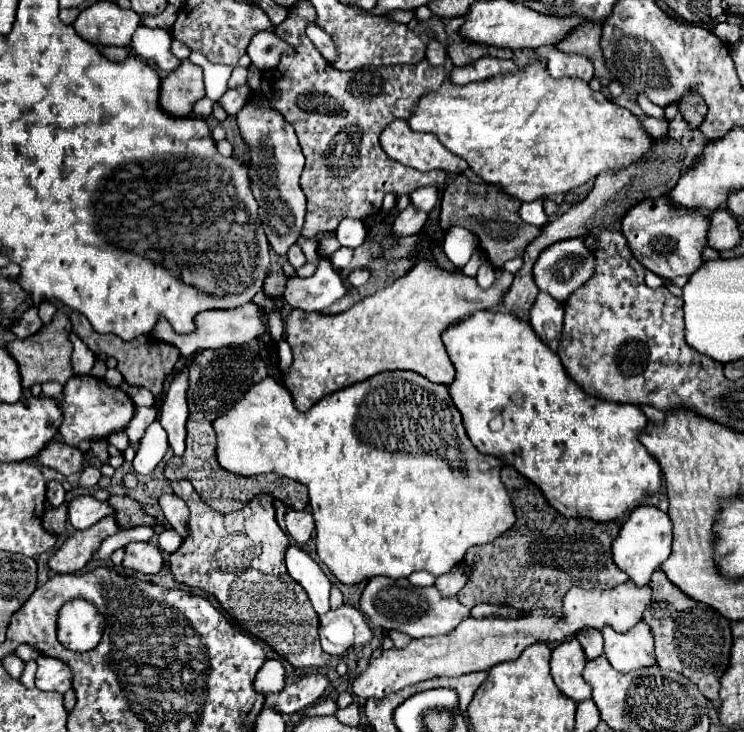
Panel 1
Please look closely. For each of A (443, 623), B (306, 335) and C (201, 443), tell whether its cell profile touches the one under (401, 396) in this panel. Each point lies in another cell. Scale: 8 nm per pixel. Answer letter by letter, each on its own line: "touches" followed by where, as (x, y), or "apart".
A: touches (386, 577)
B: touches (358, 382)
C: touches (215, 440)

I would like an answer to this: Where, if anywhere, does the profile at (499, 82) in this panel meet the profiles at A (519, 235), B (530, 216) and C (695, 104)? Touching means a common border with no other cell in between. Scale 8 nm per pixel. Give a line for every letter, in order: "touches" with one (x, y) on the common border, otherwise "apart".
A: touches (502, 191)
B: touches (532, 200)
C: apart

